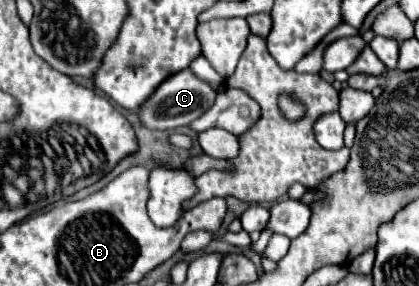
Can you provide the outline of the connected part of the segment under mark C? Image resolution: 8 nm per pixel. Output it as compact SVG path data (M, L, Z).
M190 68L180 70L178 74L172 74L158 90L152 94L152 98L142 106L138 112L144 126L154 130L170 130L178 126L188 126L196 118L200 118L216 100L216 90L202 78L198 78Z

